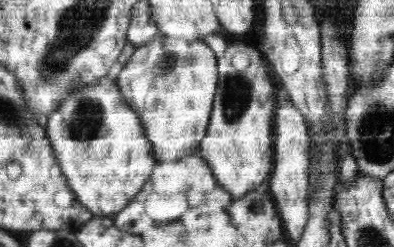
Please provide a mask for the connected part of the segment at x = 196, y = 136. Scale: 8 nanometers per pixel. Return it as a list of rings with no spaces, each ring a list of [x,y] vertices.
[[[162,34],[154,40],[135,47],[134,54],[119,72],[115,73],[124,103],[130,105],[142,118],[146,137],[152,143],[152,154],[157,162],[177,161],[198,148],[206,136],[213,102],[219,82],[217,58],[214,51],[202,39],[186,40],[166,37]]]

